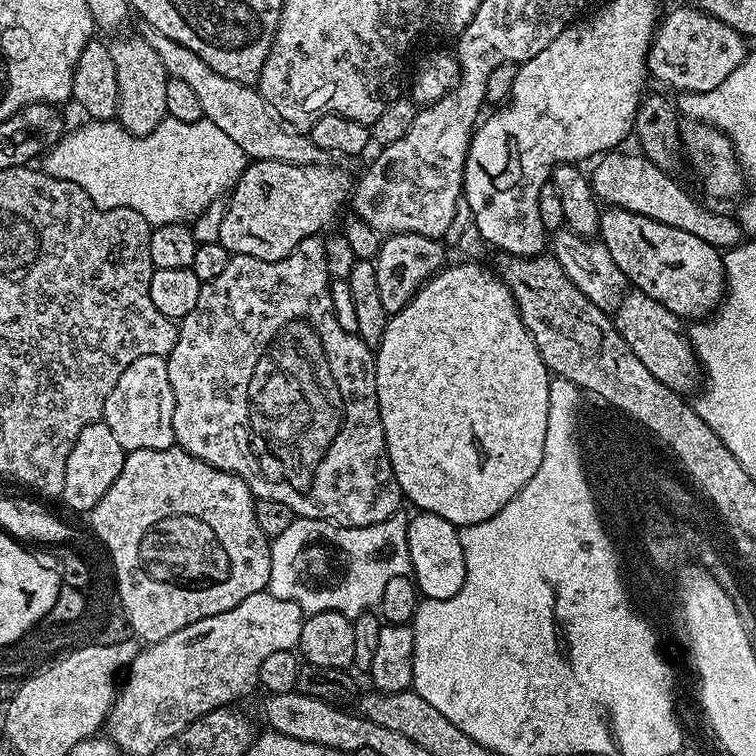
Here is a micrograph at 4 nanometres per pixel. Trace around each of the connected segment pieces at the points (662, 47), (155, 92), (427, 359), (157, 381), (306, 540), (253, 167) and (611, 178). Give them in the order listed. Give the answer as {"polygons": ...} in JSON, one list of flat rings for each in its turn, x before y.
{"polygons":[[[699,7,676,8,665,20,663,17,659,21,656,35,653,36,648,51,648,70,653,81,661,80,665,84,663,85,665,89,677,88,677,93,680,94,712,91,722,82,726,82,730,74,744,62,746,57,744,44,746,44,745,37,739,36,733,28,726,26,726,22,718,22,718,18,700,11]],[[133,34,125,40,111,41,114,71,118,73,118,110,115,119,119,127,135,136,145,136,154,130,168,116,166,110,166,82,169,80,166,66,162,66,162,58,158,58,158,50,150,46,139,35]],[[456,264,445,267,436,273,427,284,416,291,414,297,402,310,391,313,385,333,374,352,376,358,376,393,380,403,382,430,386,438,386,446,390,454,390,462,394,466,394,478,398,478,403,499,413,504,413,509,430,514,438,514,438,518,446,518,446,522,457,526,486,522,486,518,494,518,510,498,514,498,538,474,538,466,542,466,542,446,546,446,546,418,548,417,548,385,550,373,542,362,542,354,538,354,538,346,534,338,526,330,520,317,520,308,514,302,512,292,501,282,493,271,479,268,476,264]],[[143,356,138,362,130,362,126,370,122,370,122,378,118,378,118,386,110,390,106,398,106,406,102,423,110,426,114,433,114,439,118,446,124,448,125,453,134,450,166,450,176,444,174,434,174,390,170,386,170,374,168,373,168,361,162,356]],[[397,514,374,526,344,528,331,520,293,519,292,525,271,541,270,582,266,591,274,598,298,602,305,614,338,612,348,619,356,619,379,605,383,588,388,583,387,580,376,580,376,564,372,564,368,556,410,556,408,521,407,515]],[[251,161,224,204,218,243,237,256,281,260,306,238,323,233,323,228,336,215,341,215,340,207,343,204,345,207,354,188,353,177,330,165,328,162,298,166,282,161]],[[613,150,595,161,596,169,591,169,590,183,597,201,613,208,642,214,646,218,654,218,678,230,686,230,721,250,735,248,745,239,745,231,735,215,723,216,720,212,703,208,686,189,680,188,672,174,659,168,654,161,647,160,643,154,631,156,624,151]]]}

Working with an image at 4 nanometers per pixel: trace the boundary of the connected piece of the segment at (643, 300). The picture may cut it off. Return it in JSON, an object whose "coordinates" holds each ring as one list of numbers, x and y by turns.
{"coordinates":[[629,291,614,313,614,323,626,346,638,354,638,362,642,362,662,386,681,394,695,393,701,387,702,369,685,331,685,321,666,310,662,302,654,302,645,292]]}

